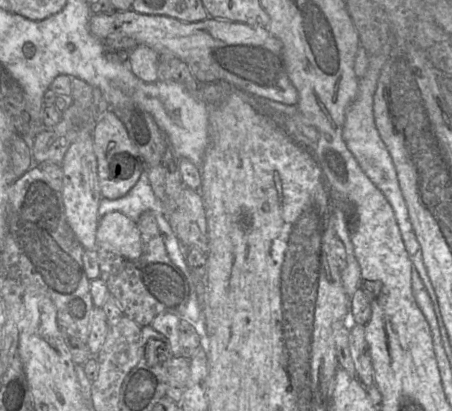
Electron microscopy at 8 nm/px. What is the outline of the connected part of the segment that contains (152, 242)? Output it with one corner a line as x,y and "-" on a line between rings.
149,212
142,213
136,221
142,241
142,255
135,259
129,260
113,252
113,247
104,242
97,242
96,251
98,256
100,278
105,282
109,293
113,295
122,309
124,315
134,320
141,327
151,326
153,319
159,314
171,313
183,317
183,310
190,298
195,286
191,276
187,276
178,266
169,258
164,240
158,229
154,216

